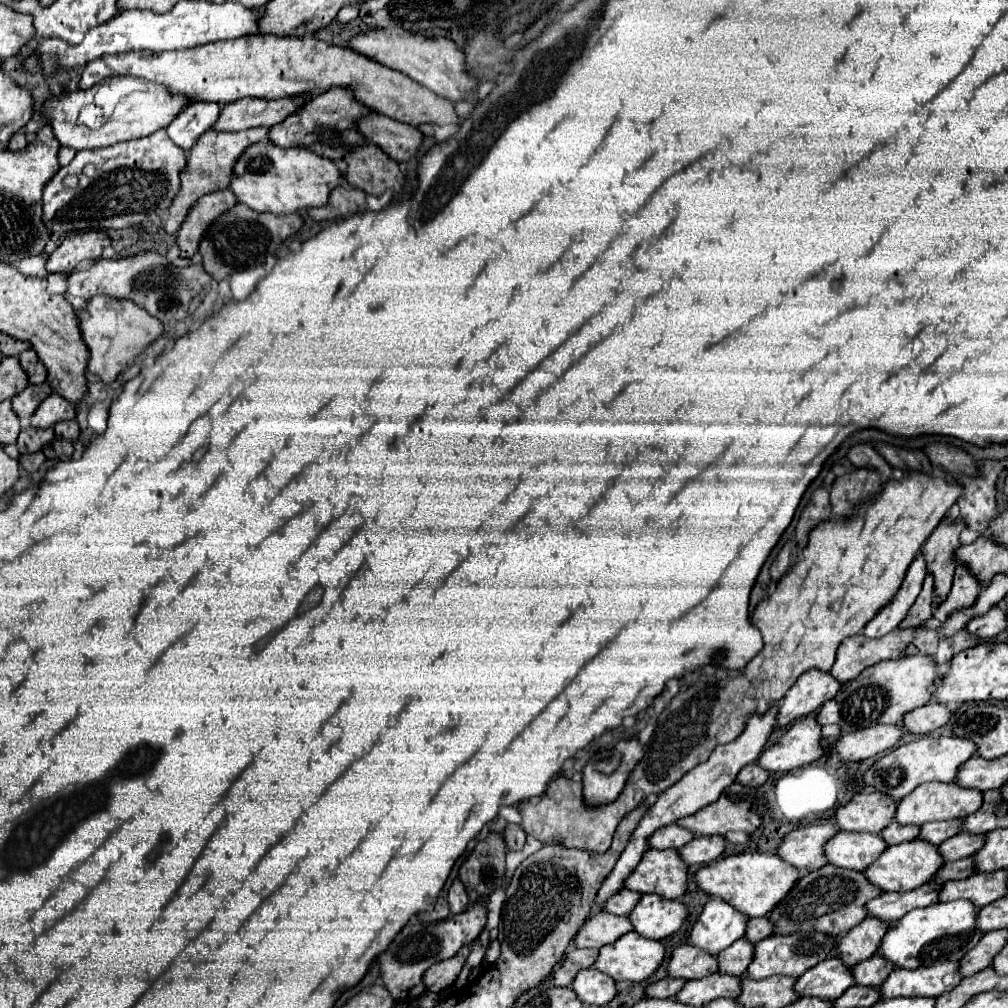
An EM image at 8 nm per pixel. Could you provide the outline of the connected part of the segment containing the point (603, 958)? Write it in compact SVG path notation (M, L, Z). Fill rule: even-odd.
M628 932L614 944L600 948L596 968L614 980L642 982L650 978L664 962L666 946L660 940L650 940L638 932Z

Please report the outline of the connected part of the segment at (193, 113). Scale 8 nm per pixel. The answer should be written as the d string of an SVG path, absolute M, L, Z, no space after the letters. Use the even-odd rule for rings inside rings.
M194 102L186 110L182 110L176 120L166 128L170 140L180 146L182 150L192 148L196 144L198 136L202 136L206 130L212 128L212 124L218 120L220 106L214 102Z

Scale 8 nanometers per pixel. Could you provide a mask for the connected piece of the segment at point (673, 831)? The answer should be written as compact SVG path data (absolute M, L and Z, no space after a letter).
M672 824L666 828L660 828L652 838L650 838L650 846L658 848L658 850L666 850L666 848L682 848L684 844L688 844L694 838L694 832L688 832L686 828Z

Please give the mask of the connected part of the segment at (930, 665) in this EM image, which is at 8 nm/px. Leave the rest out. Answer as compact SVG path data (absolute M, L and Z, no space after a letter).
M918 654L880 662L866 668L856 680L844 684L842 690L822 706L818 722L822 726L840 724L842 732L856 732L860 728L870 728L872 724L902 724L904 714L932 700L932 690L938 678L940 674L934 656Z

